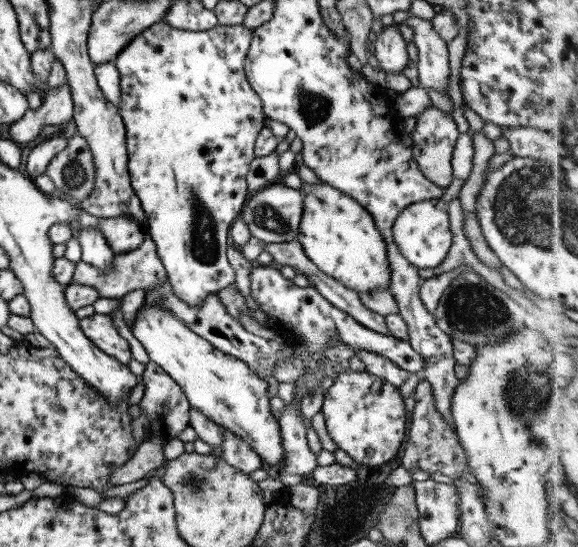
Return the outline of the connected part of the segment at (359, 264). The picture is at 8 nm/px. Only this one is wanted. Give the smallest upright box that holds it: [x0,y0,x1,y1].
[299,183,390,291]

